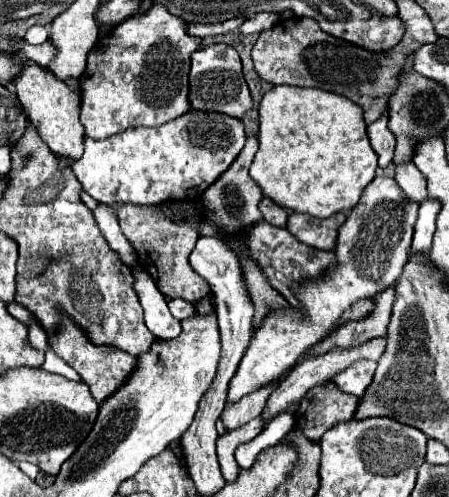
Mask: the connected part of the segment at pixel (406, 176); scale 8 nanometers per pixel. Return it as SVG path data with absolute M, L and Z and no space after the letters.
M412 162L396 166L396 182L404 190L404 194L410 200L414 200L416 204L422 204L426 200L426 196L428 196L426 194L426 178Z

